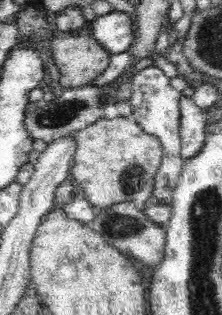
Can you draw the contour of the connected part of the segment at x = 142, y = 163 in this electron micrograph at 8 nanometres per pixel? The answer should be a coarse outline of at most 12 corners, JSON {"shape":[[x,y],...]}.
{"shape":[[131,116],[74,133],[71,180],[95,209],[144,210],[163,150]]}

